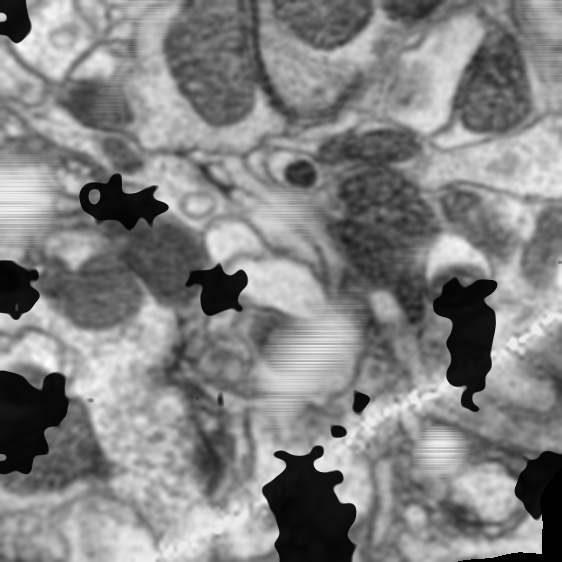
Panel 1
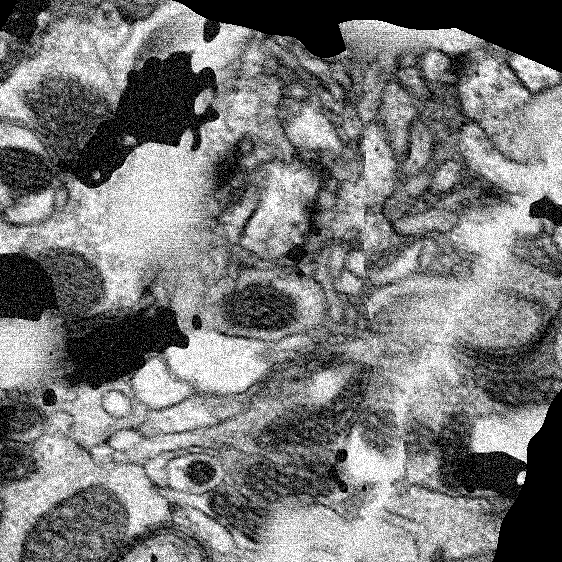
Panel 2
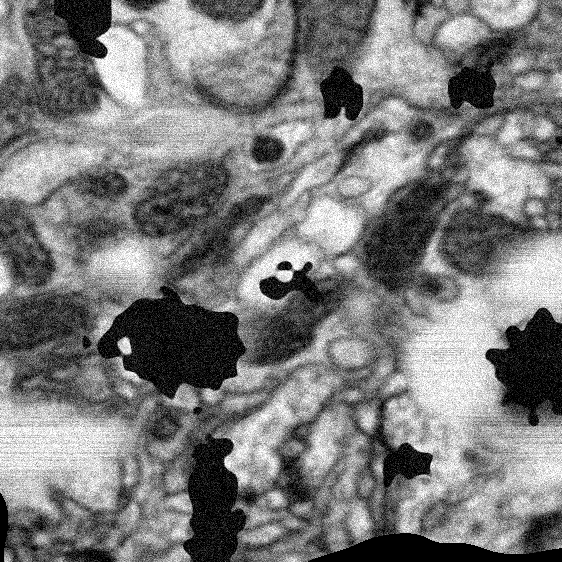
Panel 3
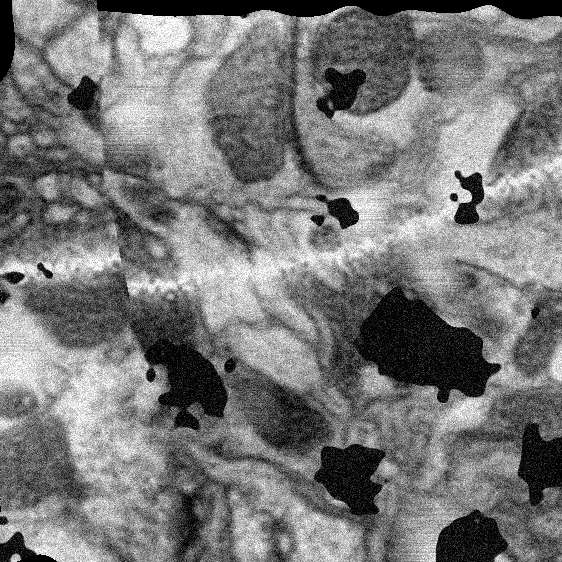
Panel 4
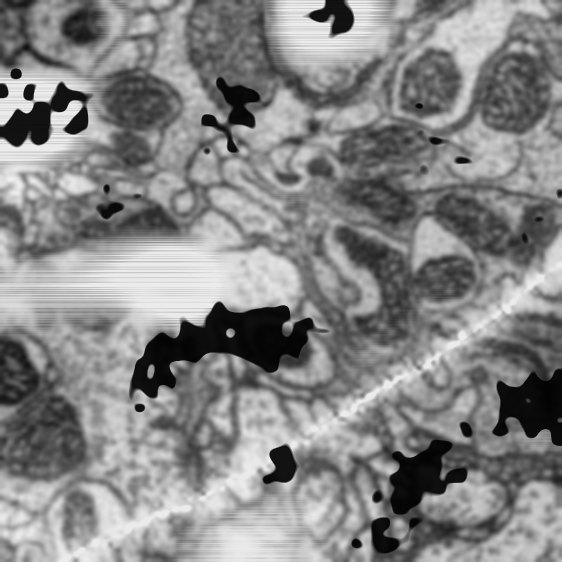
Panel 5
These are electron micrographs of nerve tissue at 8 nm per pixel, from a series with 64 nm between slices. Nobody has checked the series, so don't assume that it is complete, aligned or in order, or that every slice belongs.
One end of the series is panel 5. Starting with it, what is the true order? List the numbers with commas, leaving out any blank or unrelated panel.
5, 2, 1, 4, 3

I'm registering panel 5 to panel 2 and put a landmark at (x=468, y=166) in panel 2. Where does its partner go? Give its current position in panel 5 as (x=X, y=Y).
(x=415, y=545)

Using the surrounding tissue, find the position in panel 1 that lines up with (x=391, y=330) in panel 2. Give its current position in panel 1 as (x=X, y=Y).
(x=443, y=353)

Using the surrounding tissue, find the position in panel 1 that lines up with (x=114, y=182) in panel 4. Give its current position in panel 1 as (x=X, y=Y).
(x=86, y=137)

